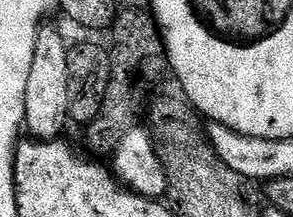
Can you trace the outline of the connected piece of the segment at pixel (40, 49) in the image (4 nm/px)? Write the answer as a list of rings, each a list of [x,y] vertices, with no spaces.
[[[42,26],[35,36],[33,62],[30,66],[26,86],[26,117],[24,126],[32,138],[60,138],[66,123],[70,120],[69,111],[69,65],[70,51],[62,35],[53,27]]]

